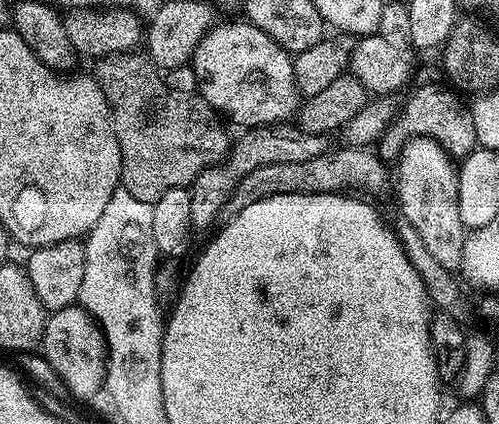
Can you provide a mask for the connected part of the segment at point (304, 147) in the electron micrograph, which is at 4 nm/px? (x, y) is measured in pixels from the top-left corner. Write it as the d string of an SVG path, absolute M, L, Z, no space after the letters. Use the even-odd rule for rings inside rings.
M249 128L244 131L245 134L241 139L234 141L228 158L223 163L203 171L198 178L193 181L193 185L189 190L191 196L191 220L194 227L198 231L205 230L214 221L220 219L223 204L227 204L227 200L231 196L231 192L235 188L239 188L241 183L250 172L255 172L255 168L263 168L263 164L300 164L303 160L312 160L315 156L323 156L331 148L331 138L328 134L307 134L298 133L298 138L293 134L280 134L277 128Z

